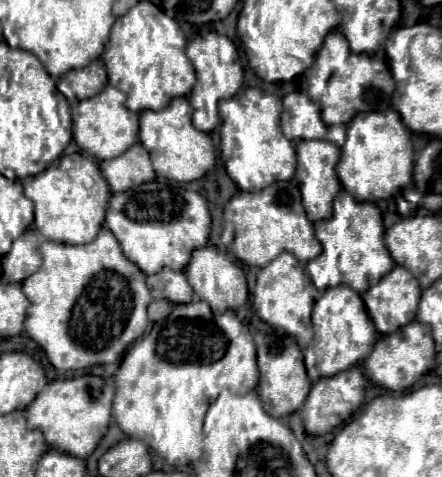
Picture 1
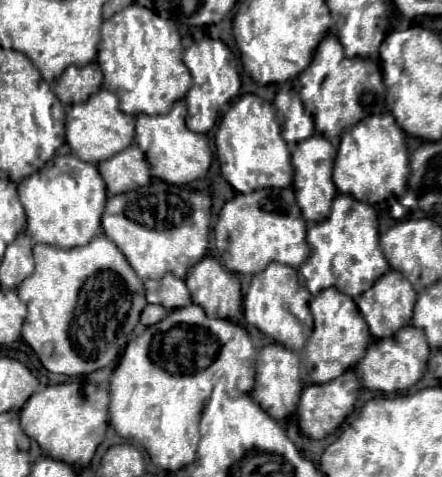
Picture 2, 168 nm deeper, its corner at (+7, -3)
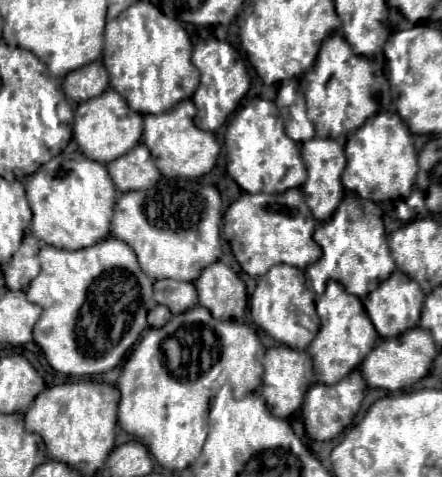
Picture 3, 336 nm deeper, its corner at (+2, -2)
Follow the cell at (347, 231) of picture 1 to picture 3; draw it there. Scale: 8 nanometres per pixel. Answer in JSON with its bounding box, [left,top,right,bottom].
[305,194,396,298]

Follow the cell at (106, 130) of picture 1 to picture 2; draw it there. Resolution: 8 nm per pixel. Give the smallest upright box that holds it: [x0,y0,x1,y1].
[67,89,135,161]

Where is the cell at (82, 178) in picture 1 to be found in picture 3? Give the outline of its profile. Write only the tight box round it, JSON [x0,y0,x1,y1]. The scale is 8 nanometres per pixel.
[24,152,116,248]

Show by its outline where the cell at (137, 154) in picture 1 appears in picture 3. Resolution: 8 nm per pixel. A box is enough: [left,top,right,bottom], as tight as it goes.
[106,142,160,192]

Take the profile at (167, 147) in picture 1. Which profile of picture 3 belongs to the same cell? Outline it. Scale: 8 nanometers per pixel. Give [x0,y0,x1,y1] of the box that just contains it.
[142,100,220,178]

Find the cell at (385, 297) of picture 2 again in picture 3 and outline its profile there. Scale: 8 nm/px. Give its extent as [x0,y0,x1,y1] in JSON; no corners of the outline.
[362,270,424,338]

